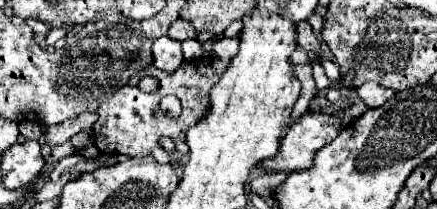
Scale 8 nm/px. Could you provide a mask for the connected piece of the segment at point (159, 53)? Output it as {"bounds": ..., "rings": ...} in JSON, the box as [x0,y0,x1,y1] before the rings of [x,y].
{"bounds":[152,36,184,72],"rings":[[[160,36],[152,44],[152,56],[154,56],[154,64],[160,70],[174,72],[184,62],[182,42],[174,40],[174,38],[168,38],[168,36]]]}

